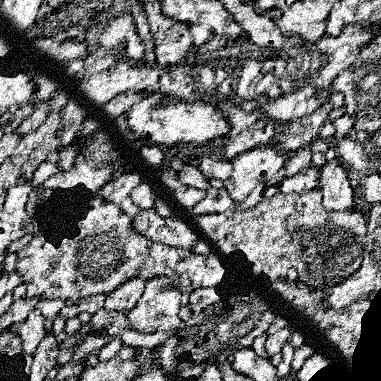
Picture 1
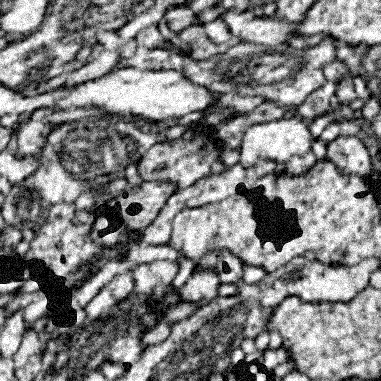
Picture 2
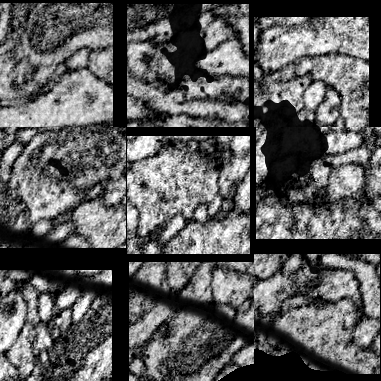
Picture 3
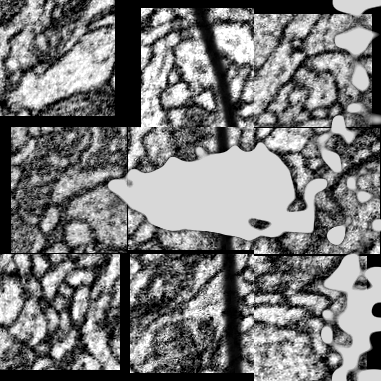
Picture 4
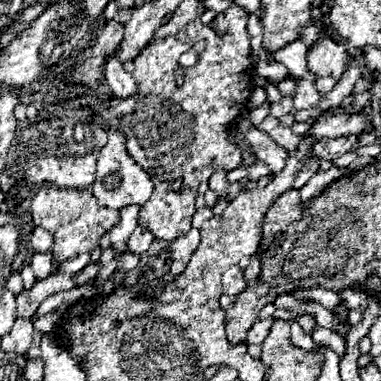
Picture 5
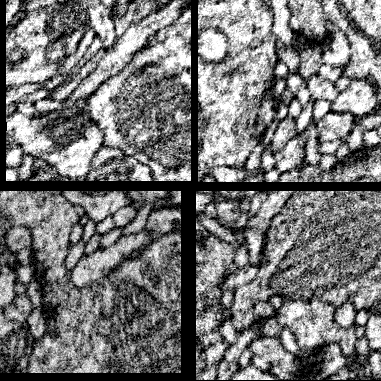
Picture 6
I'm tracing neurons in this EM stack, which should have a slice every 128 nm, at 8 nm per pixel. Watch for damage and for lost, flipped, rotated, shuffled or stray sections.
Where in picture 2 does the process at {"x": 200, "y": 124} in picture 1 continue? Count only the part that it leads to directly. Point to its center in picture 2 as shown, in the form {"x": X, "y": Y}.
{"x": 157, "y": 95}

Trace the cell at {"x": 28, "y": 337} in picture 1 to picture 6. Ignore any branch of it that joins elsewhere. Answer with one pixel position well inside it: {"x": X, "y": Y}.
{"x": 4, "y": 291}

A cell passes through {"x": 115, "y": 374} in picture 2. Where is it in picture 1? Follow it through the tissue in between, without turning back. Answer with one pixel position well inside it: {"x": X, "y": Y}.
{"x": 109, "y": 351}

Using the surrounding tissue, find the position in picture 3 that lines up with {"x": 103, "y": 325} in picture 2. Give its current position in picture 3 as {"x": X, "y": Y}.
{"x": 99, "y": 321}

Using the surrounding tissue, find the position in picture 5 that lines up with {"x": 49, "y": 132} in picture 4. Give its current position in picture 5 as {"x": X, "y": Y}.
{"x": 30, "y": 120}

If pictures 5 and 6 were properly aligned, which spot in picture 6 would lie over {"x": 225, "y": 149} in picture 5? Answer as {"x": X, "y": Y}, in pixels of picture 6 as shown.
{"x": 239, "y": 153}

